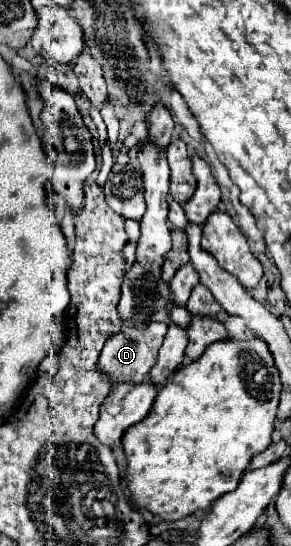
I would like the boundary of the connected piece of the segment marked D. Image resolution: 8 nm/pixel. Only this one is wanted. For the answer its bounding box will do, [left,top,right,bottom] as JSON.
[99,322,167,382]

